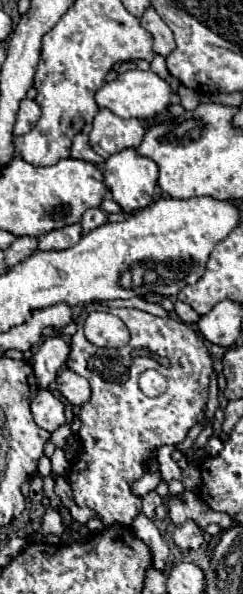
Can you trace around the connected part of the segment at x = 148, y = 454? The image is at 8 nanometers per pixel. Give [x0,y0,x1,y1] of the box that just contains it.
[66,304,212,526]

